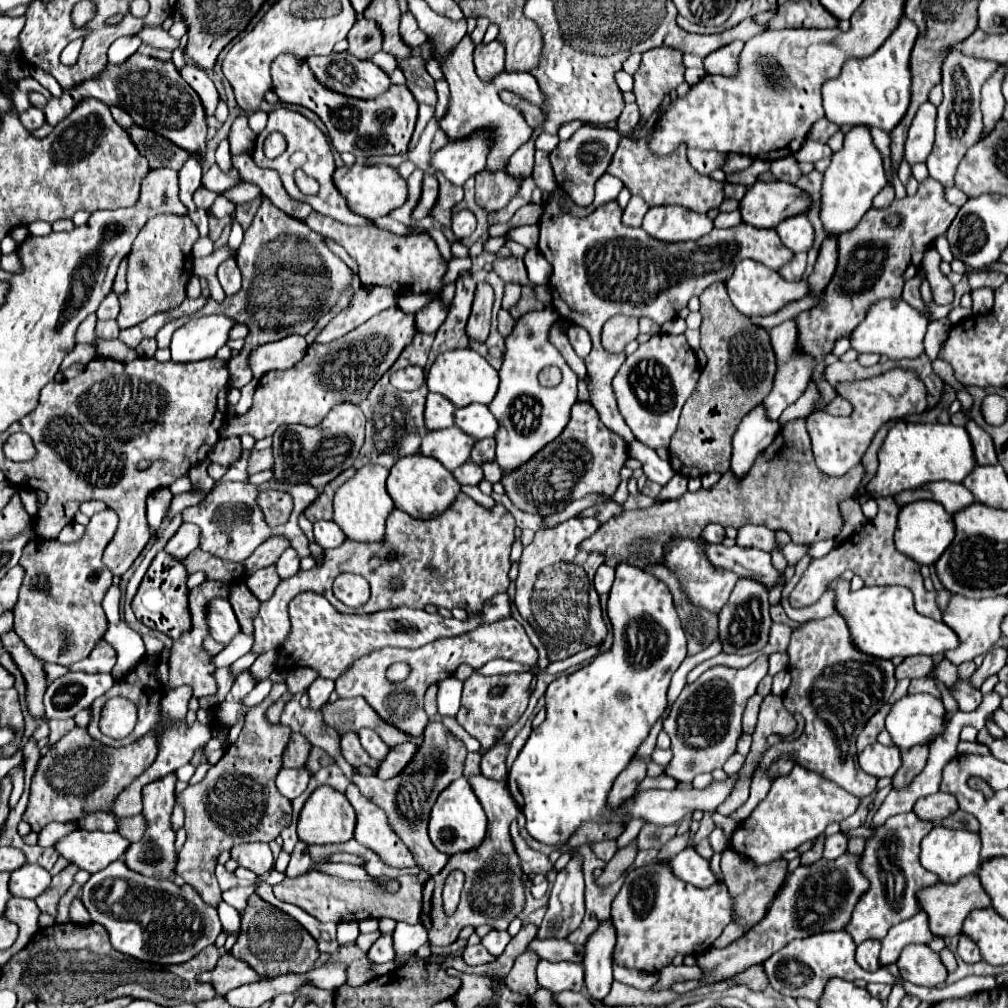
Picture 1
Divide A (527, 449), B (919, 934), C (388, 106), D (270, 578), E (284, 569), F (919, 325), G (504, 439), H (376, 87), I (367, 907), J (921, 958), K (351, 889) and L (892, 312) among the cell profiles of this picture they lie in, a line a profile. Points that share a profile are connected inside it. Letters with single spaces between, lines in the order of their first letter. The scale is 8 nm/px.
A G
B
C
D
E
F L
H
I K
J

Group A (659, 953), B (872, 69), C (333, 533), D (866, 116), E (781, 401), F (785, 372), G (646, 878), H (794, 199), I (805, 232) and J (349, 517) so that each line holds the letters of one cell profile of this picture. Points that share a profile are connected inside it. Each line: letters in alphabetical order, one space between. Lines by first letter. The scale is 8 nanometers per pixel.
A G
B D
C
E F
H
I
J

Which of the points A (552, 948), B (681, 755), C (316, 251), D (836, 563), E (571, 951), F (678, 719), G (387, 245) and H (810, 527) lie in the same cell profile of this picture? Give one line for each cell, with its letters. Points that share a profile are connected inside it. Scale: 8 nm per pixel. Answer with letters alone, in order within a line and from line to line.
A E
B F
C
D
G
H

